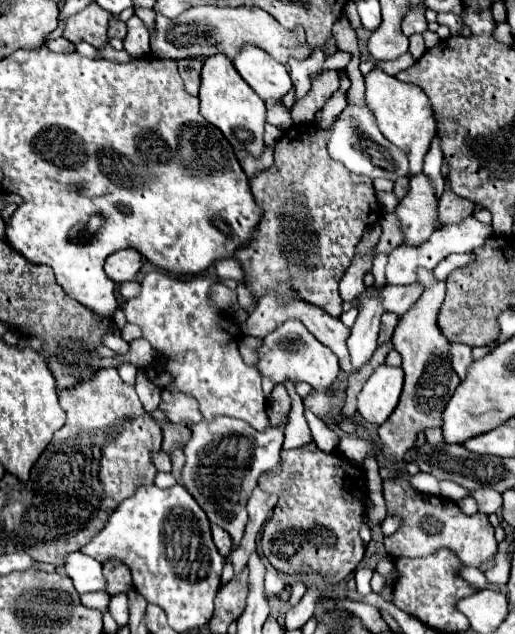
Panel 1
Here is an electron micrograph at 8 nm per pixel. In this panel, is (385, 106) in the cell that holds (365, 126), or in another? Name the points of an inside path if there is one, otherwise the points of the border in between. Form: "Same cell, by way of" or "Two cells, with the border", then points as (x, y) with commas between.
Two cells, with the border (364, 101), (367, 101), (368, 107), (371, 107), (371, 110), (374, 112), (377, 126), (383, 133), (383, 136), (407, 155), (409, 161), (408, 176)

